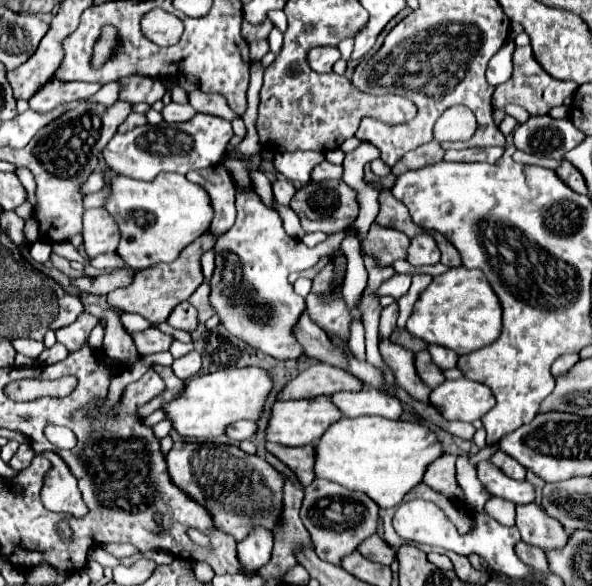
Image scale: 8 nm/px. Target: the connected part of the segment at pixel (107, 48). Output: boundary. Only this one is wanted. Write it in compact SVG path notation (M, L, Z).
M105 27L99 43L95 45L95 53L93 53L93 65L95 65L95 67L101 67L101 65L105 63L105 59L107 59L109 53L111 53L113 43L115 43L115 29L113 29L113 27Z

